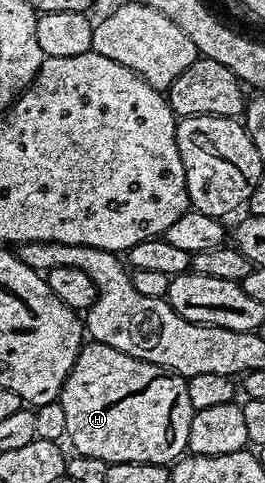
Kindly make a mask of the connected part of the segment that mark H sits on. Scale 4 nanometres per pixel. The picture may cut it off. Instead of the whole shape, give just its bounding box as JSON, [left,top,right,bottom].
[57,341,192,466]

